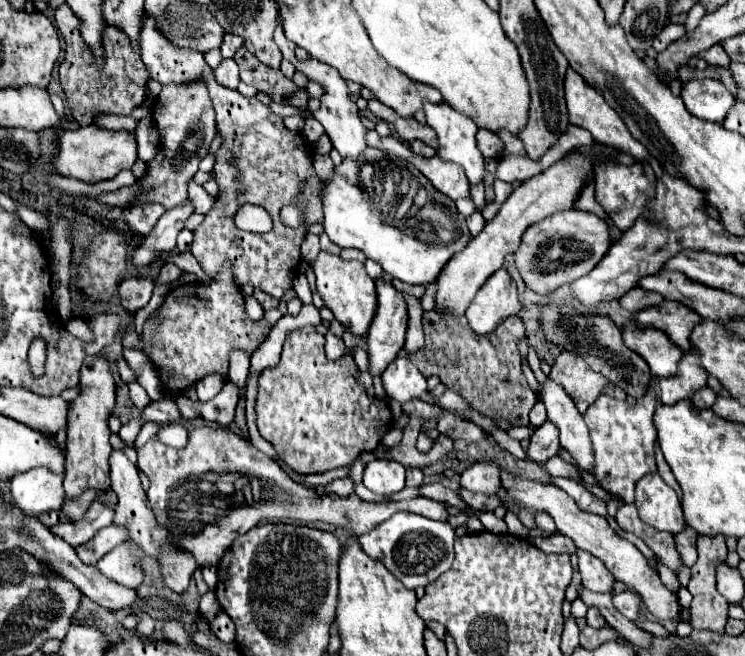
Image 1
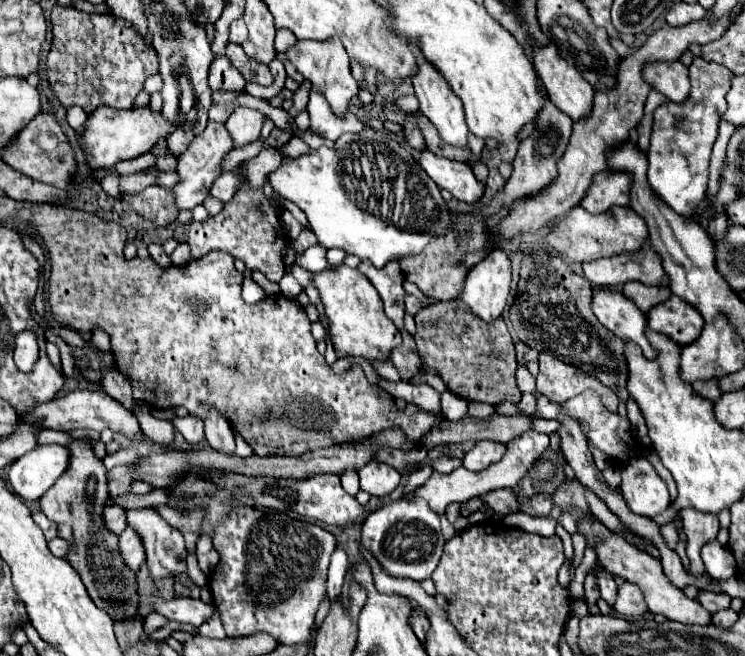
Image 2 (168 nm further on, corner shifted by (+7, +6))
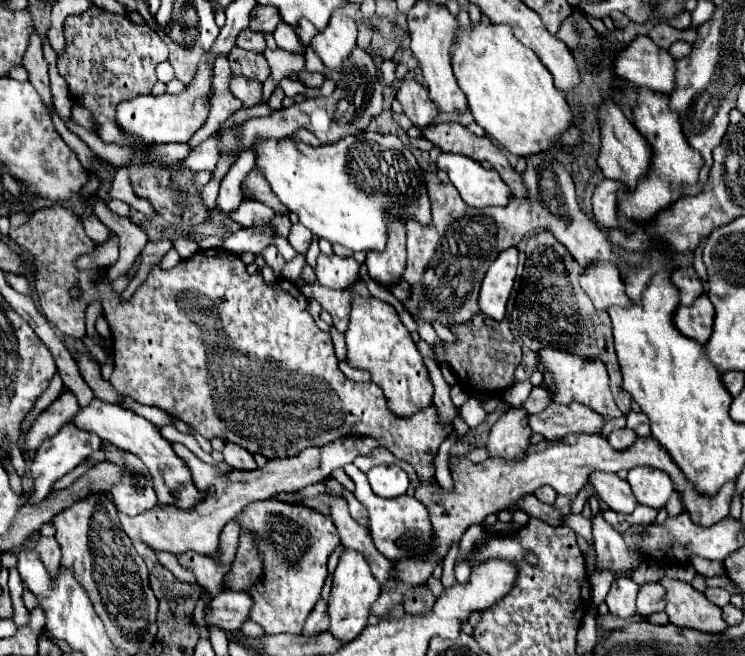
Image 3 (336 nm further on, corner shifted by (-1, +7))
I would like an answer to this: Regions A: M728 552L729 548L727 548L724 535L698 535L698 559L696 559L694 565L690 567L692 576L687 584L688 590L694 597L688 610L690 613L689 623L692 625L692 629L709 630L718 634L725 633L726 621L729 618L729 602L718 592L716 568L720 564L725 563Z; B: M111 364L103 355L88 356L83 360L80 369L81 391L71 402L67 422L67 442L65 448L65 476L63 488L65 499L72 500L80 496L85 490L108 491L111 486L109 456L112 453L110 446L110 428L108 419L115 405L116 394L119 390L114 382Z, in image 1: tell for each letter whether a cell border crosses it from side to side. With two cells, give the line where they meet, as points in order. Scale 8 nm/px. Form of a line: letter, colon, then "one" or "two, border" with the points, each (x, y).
A: one
B: one

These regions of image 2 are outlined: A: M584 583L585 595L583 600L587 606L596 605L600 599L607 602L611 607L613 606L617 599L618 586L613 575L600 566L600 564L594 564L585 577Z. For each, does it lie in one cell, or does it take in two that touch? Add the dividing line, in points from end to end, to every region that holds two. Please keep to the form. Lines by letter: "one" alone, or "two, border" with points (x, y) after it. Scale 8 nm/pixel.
A: two, border (588, 574), (592, 573), (595, 576), (600, 598)

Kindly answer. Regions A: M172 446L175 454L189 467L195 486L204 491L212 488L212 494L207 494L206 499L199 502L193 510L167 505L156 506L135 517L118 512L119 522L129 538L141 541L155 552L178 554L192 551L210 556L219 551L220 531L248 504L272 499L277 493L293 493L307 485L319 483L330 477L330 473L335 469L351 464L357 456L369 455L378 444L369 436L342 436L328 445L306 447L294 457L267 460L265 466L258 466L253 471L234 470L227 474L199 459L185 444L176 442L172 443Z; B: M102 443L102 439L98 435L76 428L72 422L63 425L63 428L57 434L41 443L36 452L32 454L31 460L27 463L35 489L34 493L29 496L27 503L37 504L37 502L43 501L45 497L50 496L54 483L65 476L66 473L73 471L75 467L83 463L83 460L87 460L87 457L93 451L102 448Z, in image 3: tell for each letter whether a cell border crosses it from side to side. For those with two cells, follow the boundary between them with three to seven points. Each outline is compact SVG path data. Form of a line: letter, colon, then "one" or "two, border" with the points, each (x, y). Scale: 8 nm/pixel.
A: one
B: one

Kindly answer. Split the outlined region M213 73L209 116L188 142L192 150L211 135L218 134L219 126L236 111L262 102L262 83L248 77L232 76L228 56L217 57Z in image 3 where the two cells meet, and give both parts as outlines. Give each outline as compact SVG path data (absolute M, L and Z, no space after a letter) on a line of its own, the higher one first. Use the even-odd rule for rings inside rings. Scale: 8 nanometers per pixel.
M228 56L217 57L213 73L209 116L205 125L198 129L188 142L192 150L205 139L209 139L211 135L218 134L219 126L236 111L243 108L241 101L237 100L230 91L232 74Z
M232 76L230 80L230 91L237 100L241 101L244 108L251 108L262 102L262 83L258 83L248 77Z

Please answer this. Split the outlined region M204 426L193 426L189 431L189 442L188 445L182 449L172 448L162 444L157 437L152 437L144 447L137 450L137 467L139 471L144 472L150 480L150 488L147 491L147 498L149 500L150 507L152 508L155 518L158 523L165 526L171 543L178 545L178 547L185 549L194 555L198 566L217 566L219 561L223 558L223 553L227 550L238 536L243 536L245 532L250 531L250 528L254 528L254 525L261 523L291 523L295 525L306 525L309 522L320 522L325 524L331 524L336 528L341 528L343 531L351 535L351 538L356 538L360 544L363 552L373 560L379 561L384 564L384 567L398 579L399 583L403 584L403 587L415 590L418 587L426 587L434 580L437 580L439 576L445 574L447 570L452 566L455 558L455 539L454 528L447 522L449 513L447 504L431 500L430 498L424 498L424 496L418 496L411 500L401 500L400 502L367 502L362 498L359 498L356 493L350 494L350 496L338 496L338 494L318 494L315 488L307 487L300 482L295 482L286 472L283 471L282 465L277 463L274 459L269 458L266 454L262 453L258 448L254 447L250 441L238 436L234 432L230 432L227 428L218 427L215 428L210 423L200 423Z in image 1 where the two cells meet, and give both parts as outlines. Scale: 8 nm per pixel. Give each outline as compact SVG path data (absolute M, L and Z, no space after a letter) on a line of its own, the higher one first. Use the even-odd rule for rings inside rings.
M210 423L200 424L204 426L198 426L194 430L192 426L188 445L182 449L166 446L157 440L157 437L152 437L144 447L137 450L137 467L150 480L147 498L157 522L165 526L171 543L194 555L198 566L218 567L223 553L232 542L238 539L238 536L250 531L250 528L254 528L254 525L261 523L306 525L309 522L320 522L341 528L350 534L351 538L357 538L398 512L413 512L439 522L448 520L447 504L424 496L400 502L367 502L359 498L356 493L350 496L338 496L334 493L318 494L315 488L295 482L283 471L282 465L262 453L250 441L230 432L227 428L215 428Z
M398 512L356 539L363 552L384 564L403 587L415 590L428 586L452 566L457 537L454 530L448 522L434 521L413 512Z

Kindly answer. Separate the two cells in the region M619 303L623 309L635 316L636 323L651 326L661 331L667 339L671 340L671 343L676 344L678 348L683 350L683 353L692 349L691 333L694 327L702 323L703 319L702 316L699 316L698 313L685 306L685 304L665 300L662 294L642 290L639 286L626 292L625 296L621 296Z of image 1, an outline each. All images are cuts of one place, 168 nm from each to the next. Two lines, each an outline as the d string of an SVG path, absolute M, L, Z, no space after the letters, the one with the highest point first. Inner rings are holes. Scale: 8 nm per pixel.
M639 286L632 288L626 292L625 296L621 296L619 303L621 307L632 315L636 315L637 312L642 311L645 308L651 308L664 302L662 294L642 290Z
M665 299L662 304L645 308L634 316L636 323L661 331L683 353L692 349L691 333L703 321L702 316L685 304Z

